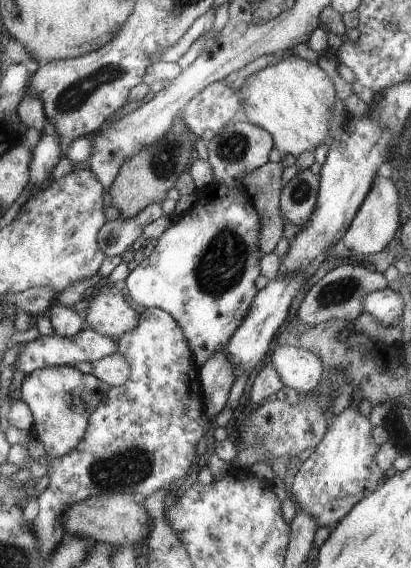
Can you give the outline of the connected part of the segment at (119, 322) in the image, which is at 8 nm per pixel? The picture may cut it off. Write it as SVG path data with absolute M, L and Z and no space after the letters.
M101 284L91 292L96 293L96 298L88 307L86 328L115 340L136 329L140 315L126 305L124 295L116 286L110 289Z

